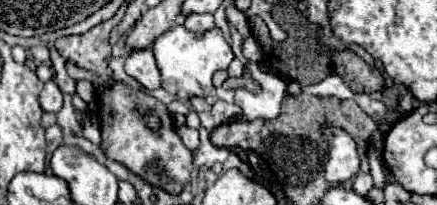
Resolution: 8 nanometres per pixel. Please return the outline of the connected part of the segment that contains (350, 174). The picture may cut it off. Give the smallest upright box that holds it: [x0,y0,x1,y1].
[320,126,361,184]

